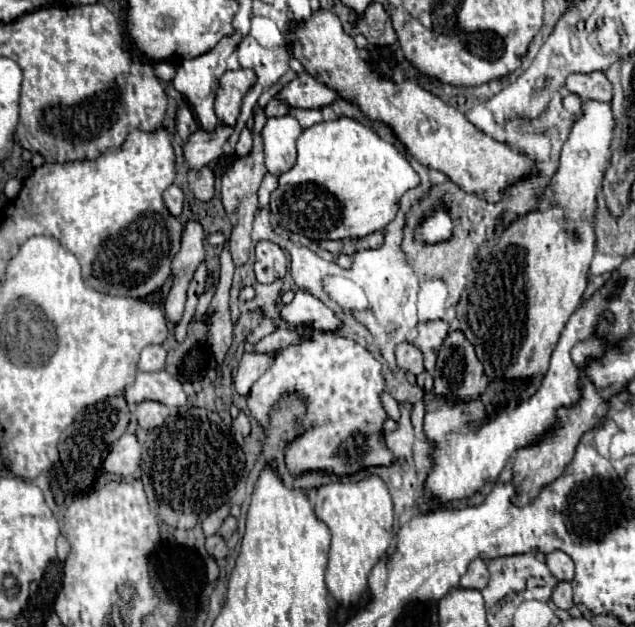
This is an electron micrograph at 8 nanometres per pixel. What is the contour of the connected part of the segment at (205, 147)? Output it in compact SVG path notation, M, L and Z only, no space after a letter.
M219 124L213 132L207 132L199 128L195 134L191 134L185 150L185 160L189 168L203 168L213 164L223 154L223 144L233 134L233 126Z

